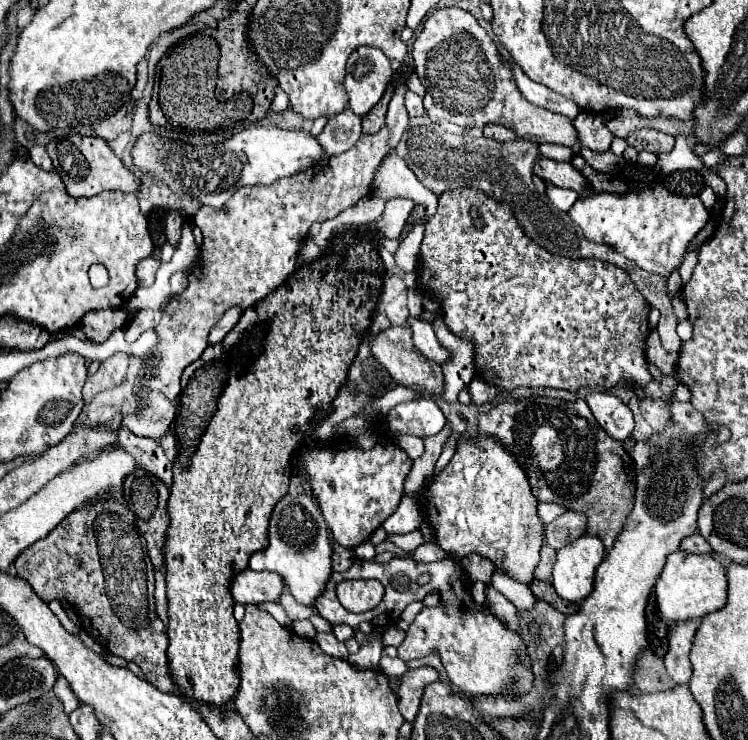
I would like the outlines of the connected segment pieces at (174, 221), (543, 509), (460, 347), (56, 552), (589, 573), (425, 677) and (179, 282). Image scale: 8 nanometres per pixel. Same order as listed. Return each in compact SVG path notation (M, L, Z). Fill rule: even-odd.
M170 210L168 216L166 216L166 238L168 238L168 242L170 242L174 248L176 248L178 242L180 242L180 230L182 230L182 226L184 226L182 214L176 212L176 210Z
M540 502L540 506L538 506L538 516L542 518L544 524L552 522L554 518L558 518L558 516L564 514L564 512L566 512L564 506L560 506L560 504L556 504L556 502Z
M436 318L432 326L434 326L438 340L454 356L450 364L443 364L441 368L445 383L444 398L449 403L455 403L458 401L460 391L474 378L474 364L472 364L474 346L466 338L460 338L454 332L450 332L442 318Z
M114 496L110 500L100 498L90 506L74 510L44 540L24 550L16 558L14 566L18 576L28 580L44 602L66 600L76 610L82 630L96 638L106 652L122 656L128 662L136 662L146 680L160 692L174 692L166 658L168 636L154 606L154 568L146 554L144 536L136 528L136 516L128 510L122 496Z
M590 534L566 544L556 554L552 568L552 586L556 594L568 602L580 602L592 592L594 570L604 560L604 544Z
M422 666L416 670L408 670L404 676L400 676L400 690L398 690L398 708L406 722L414 722L424 686L430 682L436 682L440 678L440 672L430 666Z
M174 272L170 278L170 286L172 286L172 294L182 294L188 286L188 274L186 272Z

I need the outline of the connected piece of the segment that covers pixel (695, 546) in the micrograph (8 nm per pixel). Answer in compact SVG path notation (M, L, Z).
M698 532L692 534L692 536L688 536L688 538L684 538L682 544L680 544L680 548L682 548L684 552L688 552L688 554L708 554L708 556L714 556L712 546L710 546L708 540L702 538Z

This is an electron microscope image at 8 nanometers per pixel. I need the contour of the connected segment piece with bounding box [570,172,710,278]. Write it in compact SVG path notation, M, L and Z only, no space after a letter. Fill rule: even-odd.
M638 172L638 178L640 190L632 184L632 190L624 196L602 192L578 198L570 208L570 216L588 240L612 246L642 270L668 278L672 270L680 268L688 244L704 228L710 214L698 196L674 196L642 172Z

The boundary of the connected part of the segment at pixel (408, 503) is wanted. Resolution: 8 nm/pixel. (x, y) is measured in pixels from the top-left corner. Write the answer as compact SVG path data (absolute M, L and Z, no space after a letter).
M404 494L404 498L400 500L400 506L394 510L390 518L386 518L382 526L388 534L406 534L416 530L420 524L422 524L422 514L420 514L418 502Z

